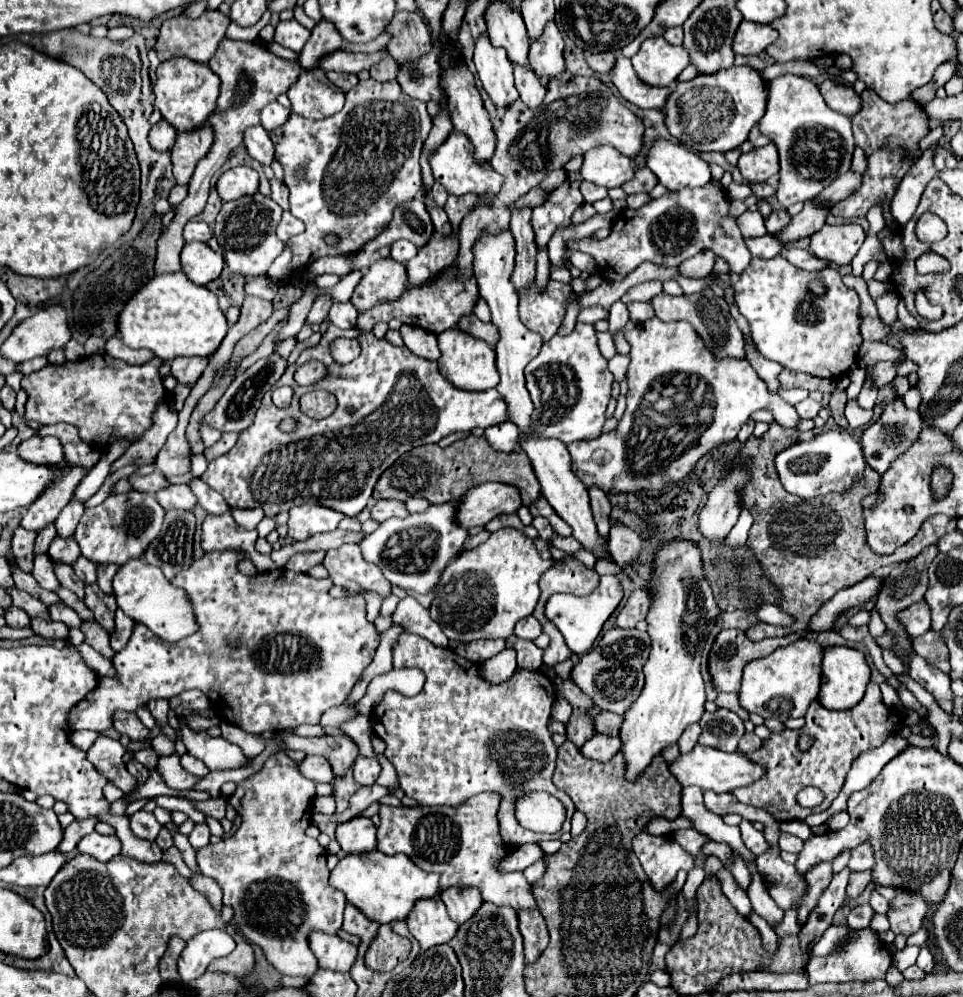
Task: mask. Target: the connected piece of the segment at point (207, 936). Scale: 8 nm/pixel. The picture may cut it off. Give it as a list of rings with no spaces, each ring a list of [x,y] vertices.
[[[223,929],[203,931],[185,943],[179,955],[177,969],[185,981],[193,981],[207,971],[207,965],[215,957],[225,957],[235,949],[235,941]]]

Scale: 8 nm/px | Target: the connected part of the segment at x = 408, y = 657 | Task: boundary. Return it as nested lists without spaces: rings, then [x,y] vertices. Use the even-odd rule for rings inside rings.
[[[403,633],[399,637],[399,643],[393,649],[393,667],[395,669],[417,667],[425,673],[425,687],[419,695],[405,697],[399,693],[385,693],[383,701],[371,713],[371,729],[377,737],[381,737],[387,743],[385,757],[393,763],[399,787],[405,791],[407,797],[415,799],[419,805],[459,805],[483,791],[499,793],[501,805],[497,817],[501,825],[501,837],[511,847],[537,843],[545,839],[559,839],[559,835],[571,829],[571,817],[575,813],[575,805],[571,797],[561,793],[551,781],[557,759],[557,745],[553,743],[549,731],[551,705],[555,701],[555,689],[549,677],[541,675],[539,671],[527,671],[517,667],[511,679],[493,685],[479,675],[479,667],[473,661],[467,661],[455,655],[451,649],[437,647],[431,641],[411,633]],[[533,791],[547,791],[565,803],[567,821],[559,833],[555,835],[533,833],[525,831],[517,823],[515,801]]]

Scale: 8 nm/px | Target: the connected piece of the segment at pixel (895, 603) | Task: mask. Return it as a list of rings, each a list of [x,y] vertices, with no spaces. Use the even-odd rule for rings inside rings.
[[[929,545],[929,547],[923,549],[923,553],[919,553],[917,557],[899,563],[899,565],[885,577],[885,581],[883,581],[883,585],[881,585],[881,591],[879,591],[877,599],[875,599],[875,605],[877,605],[879,613],[881,613],[881,617],[883,617],[885,625],[887,625],[887,629],[895,631],[895,635],[899,637],[899,641],[901,641],[903,645],[905,645],[905,641],[909,641],[909,635],[907,635],[905,629],[897,623],[895,615],[925,597],[925,591],[927,591],[927,585],[929,585],[929,583],[927,583],[927,581],[929,581],[929,579],[927,579],[927,569],[929,569],[929,565],[931,565],[931,561],[935,559],[937,553],[939,553],[937,545]]]

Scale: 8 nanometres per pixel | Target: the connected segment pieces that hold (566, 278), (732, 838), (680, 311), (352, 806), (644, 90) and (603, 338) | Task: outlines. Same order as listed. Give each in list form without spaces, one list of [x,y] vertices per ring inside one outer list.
[[[550,266],[550,277],[555,281],[559,281],[565,284],[571,284],[572,276],[569,269],[566,266],[553,267]]]
[[[685,787],[683,789],[683,811],[681,811],[681,815],[687,817],[699,833],[705,833],[713,841],[725,841],[733,847],[733,851],[739,851],[745,859],[755,861],[755,855],[749,853],[749,849],[741,841],[739,827],[725,825],[719,815],[711,813],[703,805],[703,791],[699,787]]]
[[[703,289],[703,293],[693,293],[693,295],[681,295],[681,297],[671,297],[667,293],[659,293],[651,299],[651,305],[655,309],[655,315],[661,321],[679,321],[687,319],[695,331],[703,337],[707,347],[715,353],[715,357],[727,357],[727,359],[743,359],[743,333],[739,331],[735,319],[729,313],[729,305],[717,297],[711,289]]]
[[[373,785],[373,787],[365,787],[365,789],[357,789],[357,793],[353,793],[353,797],[349,799],[349,807],[347,811],[343,811],[341,815],[319,815],[315,813],[313,815],[313,825],[319,825],[319,823],[343,823],[347,819],[351,819],[353,815],[359,815],[361,811],[365,811],[371,803],[379,801],[381,797],[387,795],[389,789],[381,787],[381,785]]]
[[[619,57],[615,67],[613,67],[613,75],[611,75],[613,85],[619,89],[621,97],[625,101],[629,101],[635,107],[641,109],[663,109],[667,97],[671,95],[671,87],[651,87],[647,83],[643,83],[635,69],[631,67],[631,61],[627,57]]]
[[[608,331],[597,332],[596,336],[598,339],[598,347],[601,354],[607,360],[610,360],[617,353],[611,334]]]

